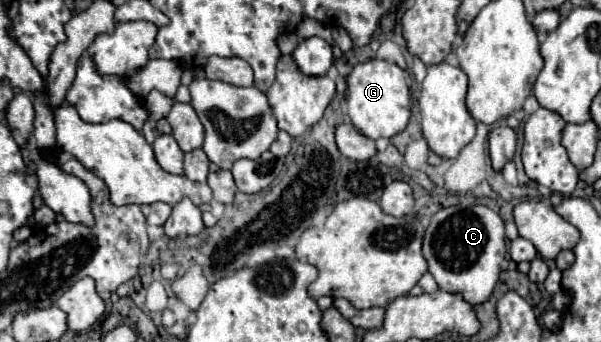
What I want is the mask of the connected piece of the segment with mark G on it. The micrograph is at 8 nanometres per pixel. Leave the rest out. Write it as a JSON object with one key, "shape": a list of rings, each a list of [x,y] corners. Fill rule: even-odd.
{"shape":[[[369,59],[365,63],[357,63],[347,77],[347,109],[353,125],[371,139],[393,137],[401,133],[411,117],[405,71],[395,63],[383,59]]]}

